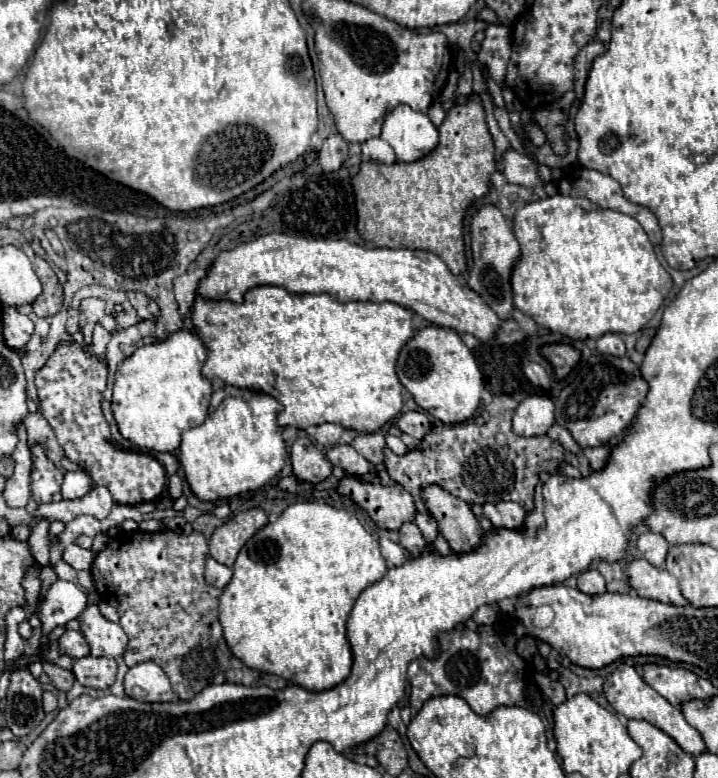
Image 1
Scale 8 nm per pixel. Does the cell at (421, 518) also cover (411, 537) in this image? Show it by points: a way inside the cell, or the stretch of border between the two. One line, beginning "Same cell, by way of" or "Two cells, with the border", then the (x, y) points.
Two cells, with the border (413, 522), (417, 525), (417, 528), (420, 529), (420, 531), (422, 532), (422, 535), (424, 536), (426, 543), (431, 545)

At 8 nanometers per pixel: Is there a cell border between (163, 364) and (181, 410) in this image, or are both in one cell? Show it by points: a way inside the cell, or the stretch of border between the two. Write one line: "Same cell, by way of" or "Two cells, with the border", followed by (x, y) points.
Same cell, by way of (188, 410)

